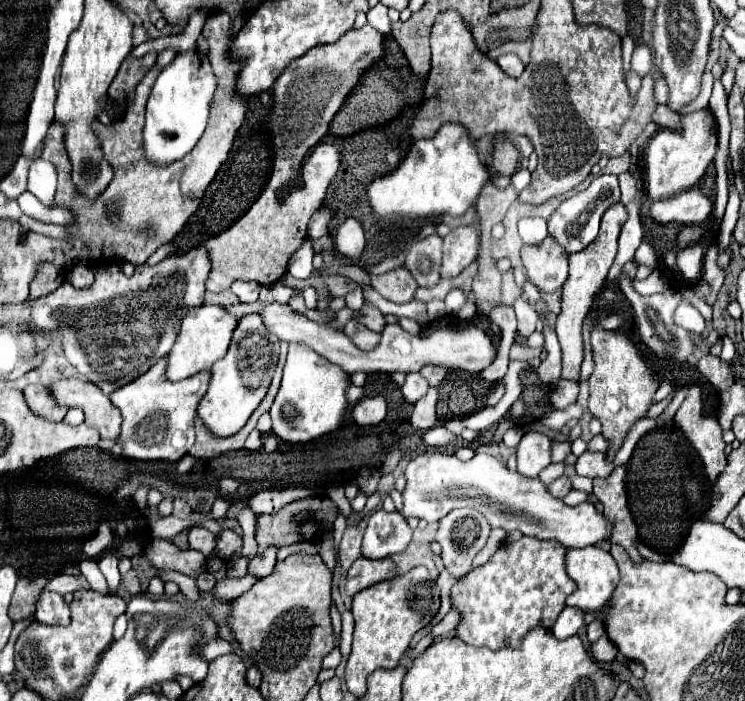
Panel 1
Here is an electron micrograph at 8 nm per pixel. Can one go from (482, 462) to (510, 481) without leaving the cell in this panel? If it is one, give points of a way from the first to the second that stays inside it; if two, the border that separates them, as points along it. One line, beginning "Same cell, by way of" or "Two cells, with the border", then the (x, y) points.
Same cell, by way of (496, 477)

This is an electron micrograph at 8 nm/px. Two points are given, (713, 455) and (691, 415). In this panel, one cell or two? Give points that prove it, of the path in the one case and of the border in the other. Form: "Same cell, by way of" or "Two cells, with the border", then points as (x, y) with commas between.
Same cell, by way of (716, 449)

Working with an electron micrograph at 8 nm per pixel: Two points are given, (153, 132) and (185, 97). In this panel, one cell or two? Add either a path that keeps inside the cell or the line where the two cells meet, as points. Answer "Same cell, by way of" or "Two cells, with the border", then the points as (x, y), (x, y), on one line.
Same cell, by way of (164, 113)

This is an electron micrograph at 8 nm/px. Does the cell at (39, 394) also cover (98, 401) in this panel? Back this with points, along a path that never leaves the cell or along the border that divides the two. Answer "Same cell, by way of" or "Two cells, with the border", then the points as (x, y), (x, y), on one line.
Two cells, with the border (51, 385), (51, 393), (54, 397), (55, 403), (58, 403), (62, 406), (67, 406), (69, 409)

